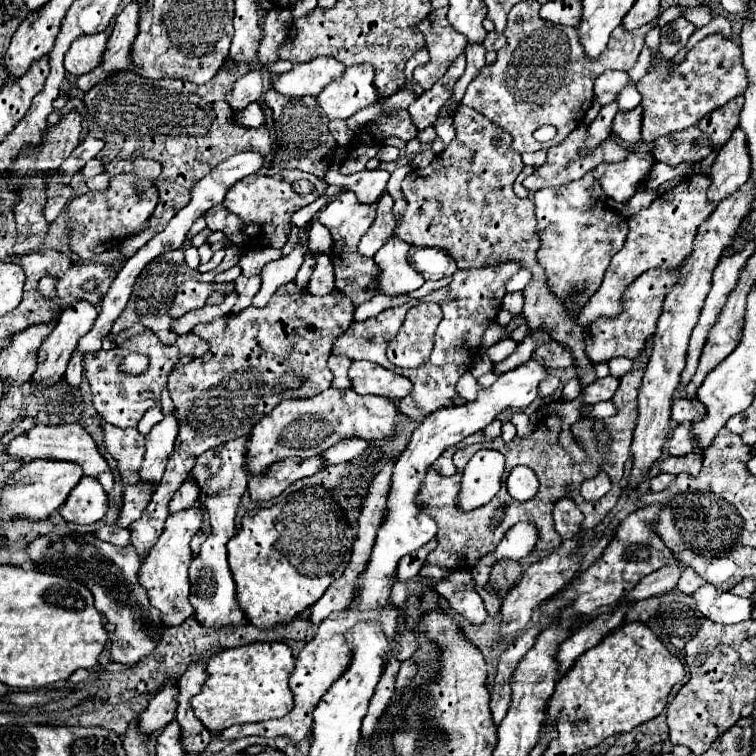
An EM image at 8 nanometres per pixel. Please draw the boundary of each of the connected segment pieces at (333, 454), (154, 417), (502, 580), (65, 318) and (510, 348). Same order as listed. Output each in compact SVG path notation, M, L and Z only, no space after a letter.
M351 438L351 440L341 440L337 444L333 444L331 448L327 448L321 458L323 458L323 466L333 466L333 464L343 464L343 462L351 462L359 456L363 456L367 452L367 446L371 446L371 442L361 440L361 438Z
M153 406L143 418L141 418L141 422L139 422L139 426L137 426L137 430L141 432L141 434L147 434L155 424L159 424L163 420L163 414L161 414L161 408L159 406Z
M503 560L491 570L491 584L497 592L507 592L521 576L521 566L515 560Z
M75 302L73 306L69 306L69 308L61 314L57 326L55 326L53 332L43 340L43 344L41 344L39 350L37 350L37 370L35 370L35 374L33 374L33 382L35 382L35 384L53 386L53 384L57 384L57 382L63 378L65 368L67 368L67 362L71 360L71 356L73 356L73 352L75 352L75 348L77 348L79 338L91 330L95 318L97 318L97 308L95 308L93 304L89 304L89 302Z
M493 344L487 350L487 354L491 360L505 360L507 356L511 356L515 352L515 348L517 348L517 344Z

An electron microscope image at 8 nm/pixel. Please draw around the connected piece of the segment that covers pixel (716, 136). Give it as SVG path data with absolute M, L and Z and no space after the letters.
M737 96L731 102L727 102L727 106L713 110L713 114L707 114L707 118L699 122L699 128L711 138L713 146L723 146L723 142L729 140L729 136L739 124L741 108L743 108L743 96Z

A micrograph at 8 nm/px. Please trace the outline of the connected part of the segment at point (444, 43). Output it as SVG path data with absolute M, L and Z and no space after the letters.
M447 8L431 12L419 24L419 30L425 36L425 46L431 54L431 62L427 66L417 68L413 72L413 78L417 80L417 84L429 90L447 72L455 58L465 52L467 38L447 22Z

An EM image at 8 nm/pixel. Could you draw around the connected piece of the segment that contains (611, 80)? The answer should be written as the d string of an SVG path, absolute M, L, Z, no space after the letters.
M607 70L599 76L599 80L595 82L595 94L597 94L597 102L613 102L615 96L619 94L619 90L623 90L623 86L627 86L631 80L625 72L621 70Z

